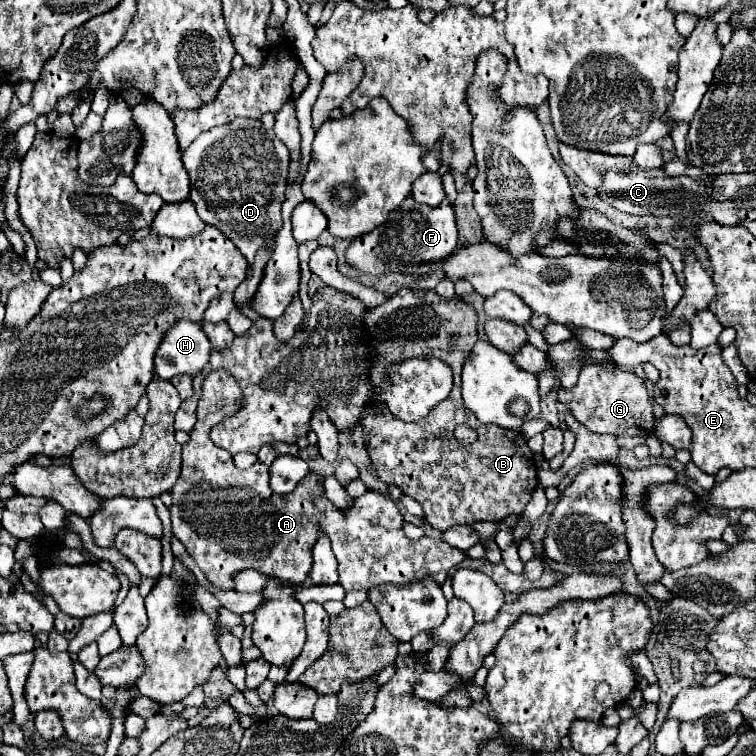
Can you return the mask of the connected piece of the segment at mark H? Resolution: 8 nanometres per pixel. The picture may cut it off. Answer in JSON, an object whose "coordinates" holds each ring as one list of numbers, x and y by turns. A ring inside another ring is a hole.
{"coordinates":[[178,320,166,330,158,346,154,372,162,380,172,380,178,374,196,376,210,360,210,350,210,340,198,322]]}

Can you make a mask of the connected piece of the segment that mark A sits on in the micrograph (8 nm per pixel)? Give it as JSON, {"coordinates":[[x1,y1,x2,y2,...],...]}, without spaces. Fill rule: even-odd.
{"coordinates":[[214,370,206,376,202,384,202,396,198,400,198,422,194,430,190,432,190,442,182,446,182,474,178,482,172,488,172,506,170,506,170,518,172,518,172,534,186,546,188,554,196,560,208,582,220,590,234,590,234,574,246,568,254,568,262,574,274,576,282,582,290,584,302,584,312,568,312,548,318,540,318,534,326,534,332,542,334,556,338,560,340,570,340,586,350,590,370,590,378,584,398,584,404,586,414,580,422,578,434,578,440,586,444,584,448,572,458,566,466,552,452,548,444,540,434,540,428,536,422,536,420,540,410,540,402,532,404,518,398,510,398,504,382,496,378,492,366,492,360,498,354,498,352,506,346,510,336,508,328,498,324,490,324,476,316,472,308,472,306,478,296,486,290,494,274,494,270,490,270,474,268,466,256,462,248,470,236,468,230,452,214,446,210,442,210,430,216,426,216,422,230,418,230,414,236,414,242,406,242,388,238,382,226,374,226,370],[186,466,190,466,190,482,206,482,206,486,186,486]]}

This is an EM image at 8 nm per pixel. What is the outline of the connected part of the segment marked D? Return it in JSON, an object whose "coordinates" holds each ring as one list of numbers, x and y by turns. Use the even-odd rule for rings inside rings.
{"coordinates":[[236,118,232,124,212,128,182,152,182,162,190,174,190,200,206,224,216,226,230,238,248,264,268,240,274,240,282,228,280,206,284,202,286,172,290,152,276,136,262,128,260,120]]}

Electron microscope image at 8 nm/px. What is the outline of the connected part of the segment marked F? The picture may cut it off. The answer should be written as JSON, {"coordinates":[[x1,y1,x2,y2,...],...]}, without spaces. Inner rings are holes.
{"coordinates":[[412,196,402,202,398,210,390,214,386,224,378,226,374,232,358,236,346,250,348,264,364,276,382,276,400,272,402,266,414,266,420,262,434,262,448,258,456,250,458,228,454,208,442,202,438,208,418,204]]}

